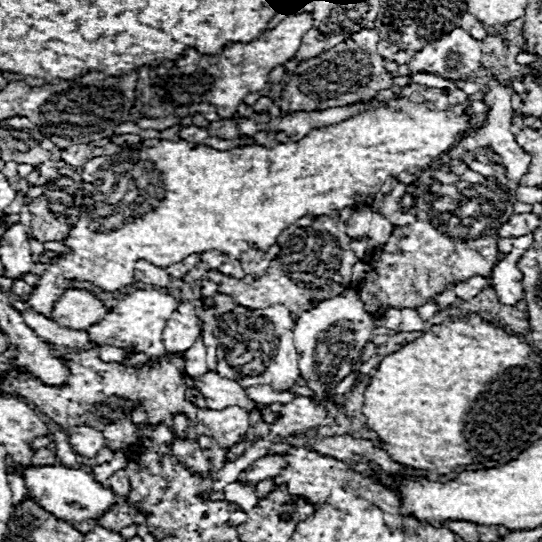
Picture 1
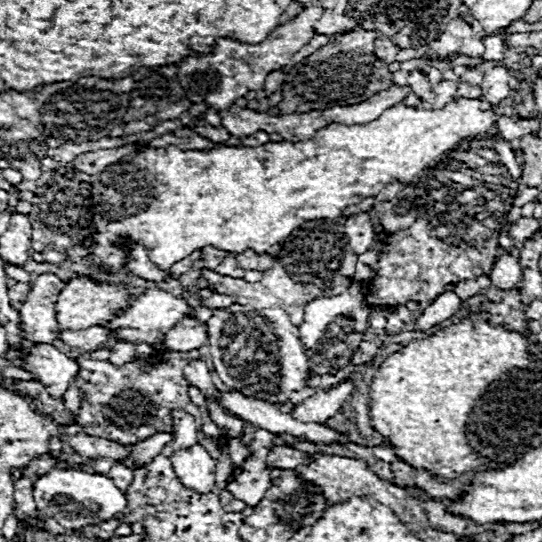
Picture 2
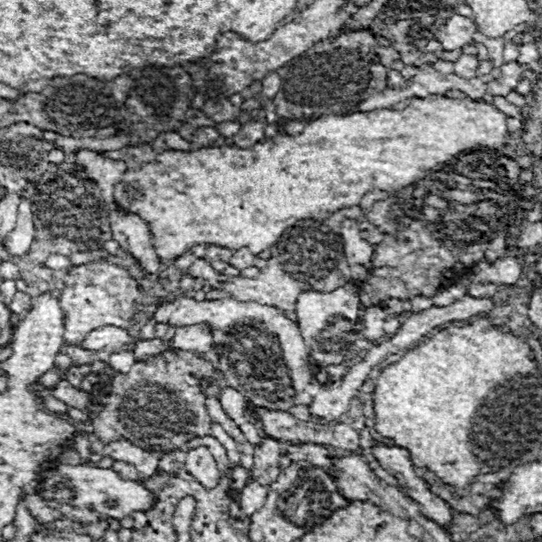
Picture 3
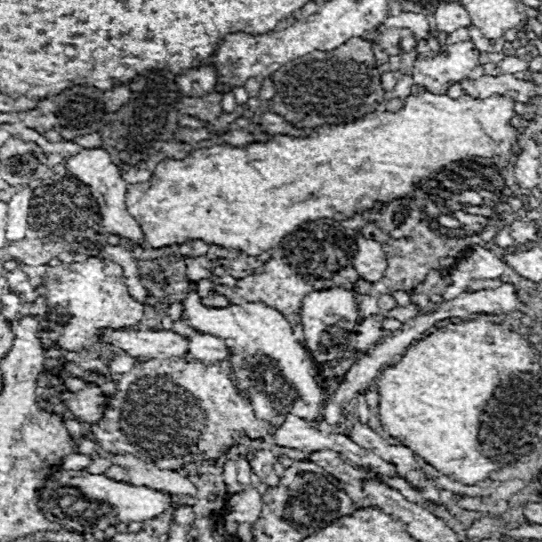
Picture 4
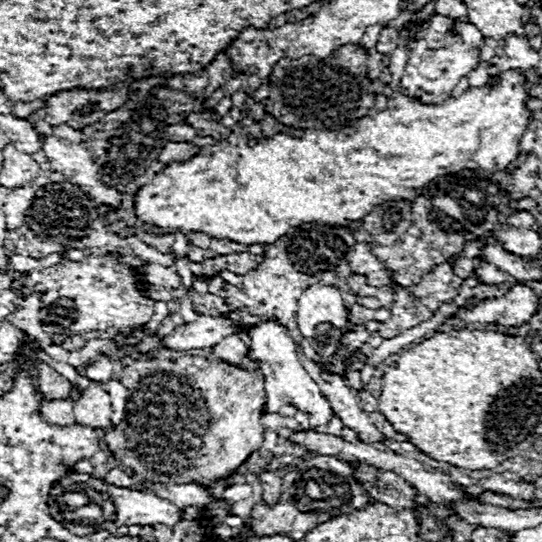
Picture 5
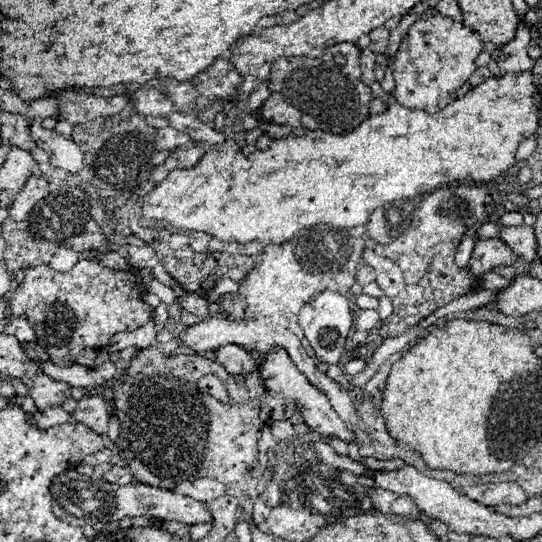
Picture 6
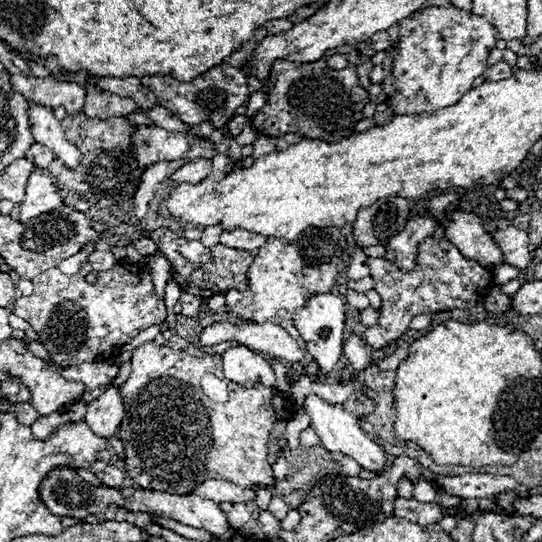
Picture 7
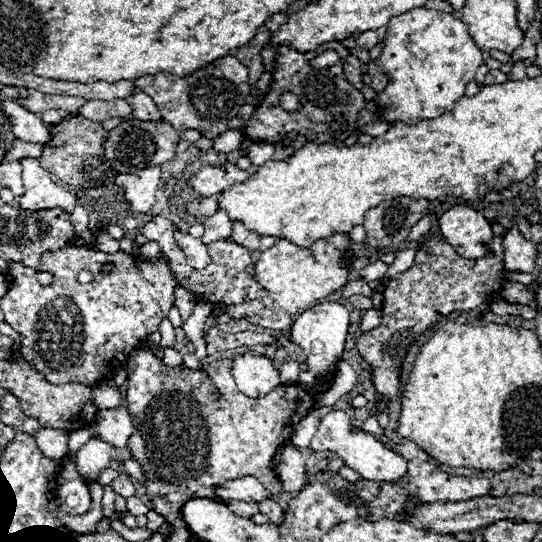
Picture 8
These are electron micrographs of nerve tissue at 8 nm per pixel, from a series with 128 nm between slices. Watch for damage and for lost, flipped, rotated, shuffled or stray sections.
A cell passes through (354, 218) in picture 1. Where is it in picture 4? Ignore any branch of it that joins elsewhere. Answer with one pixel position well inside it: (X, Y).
(370, 261)

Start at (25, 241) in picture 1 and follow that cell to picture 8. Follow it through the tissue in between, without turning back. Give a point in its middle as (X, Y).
(41, 193)

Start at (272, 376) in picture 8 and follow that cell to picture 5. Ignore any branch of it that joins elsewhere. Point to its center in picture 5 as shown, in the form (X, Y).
(233, 349)

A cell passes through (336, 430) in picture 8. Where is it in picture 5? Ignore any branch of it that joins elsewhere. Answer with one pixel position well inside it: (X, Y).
(285, 380)

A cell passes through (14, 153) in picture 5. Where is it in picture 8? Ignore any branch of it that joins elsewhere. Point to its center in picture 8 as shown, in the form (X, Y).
(10, 176)

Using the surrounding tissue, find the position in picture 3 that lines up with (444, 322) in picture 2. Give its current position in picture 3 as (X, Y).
(446, 325)

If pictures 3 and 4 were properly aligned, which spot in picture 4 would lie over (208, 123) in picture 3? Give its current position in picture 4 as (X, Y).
(205, 124)

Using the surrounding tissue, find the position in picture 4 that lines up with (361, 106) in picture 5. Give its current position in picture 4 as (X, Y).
(365, 104)

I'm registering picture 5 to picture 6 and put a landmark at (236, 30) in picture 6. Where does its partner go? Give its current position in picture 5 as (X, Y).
(239, 27)

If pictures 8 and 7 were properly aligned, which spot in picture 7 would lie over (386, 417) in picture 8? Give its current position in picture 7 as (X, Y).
(389, 418)

